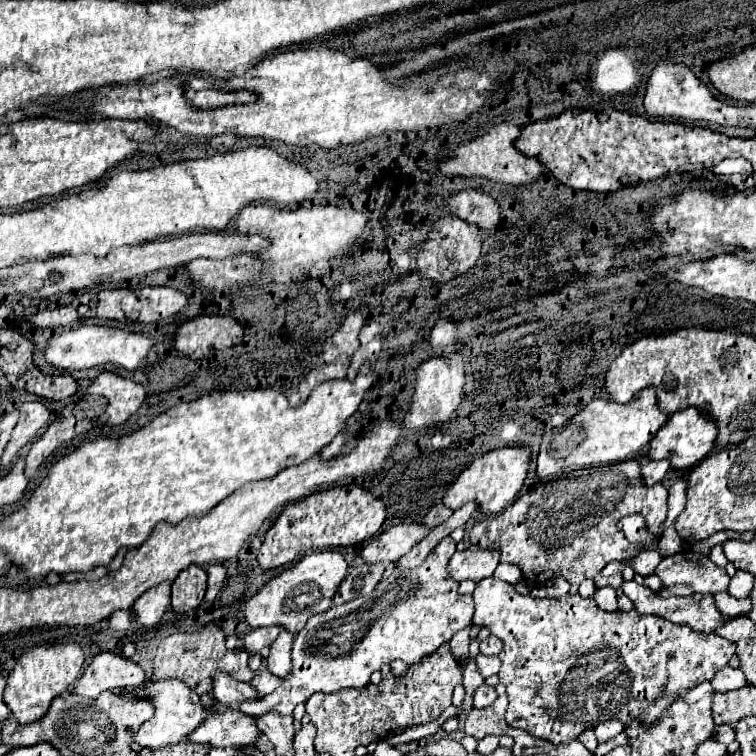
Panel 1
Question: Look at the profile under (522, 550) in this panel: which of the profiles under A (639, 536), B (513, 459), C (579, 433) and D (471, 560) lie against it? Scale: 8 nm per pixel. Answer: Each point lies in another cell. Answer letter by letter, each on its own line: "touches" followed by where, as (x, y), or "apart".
A: touches (628, 515)
B: touches (504, 508)
C: touches (612, 462)
D: touches (489, 549)

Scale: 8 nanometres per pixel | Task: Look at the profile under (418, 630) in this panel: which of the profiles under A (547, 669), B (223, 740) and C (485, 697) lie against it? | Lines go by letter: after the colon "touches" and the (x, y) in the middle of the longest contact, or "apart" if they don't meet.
A: touches (473, 609)
B: touches (244, 712)
C: apart

